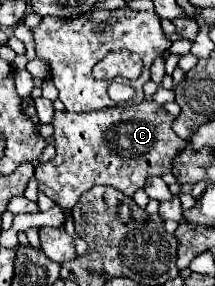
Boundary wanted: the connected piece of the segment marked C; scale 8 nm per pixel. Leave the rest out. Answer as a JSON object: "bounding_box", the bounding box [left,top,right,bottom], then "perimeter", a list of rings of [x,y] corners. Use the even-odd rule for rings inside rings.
{"bounding_box":[35,100,189,210],"perimeter":[[[143,100],[137,106],[101,108],[95,112],[85,112],[85,114],[71,114],[67,110],[55,112],[51,122],[51,126],[55,128],[55,158],[49,162],[39,162],[39,166],[35,166],[39,192],[49,196],[63,210],[71,210],[75,202],[79,200],[79,196],[97,184],[113,186],[131,198],[139,188],[143,188],[147,178],[163,176],[165,172],[171,172],[171,162],[175,154],[189,144],[187,140],[179,138],[171,130],[171,122],[173,122],[173,116],[161,104],[153,100]]]}

